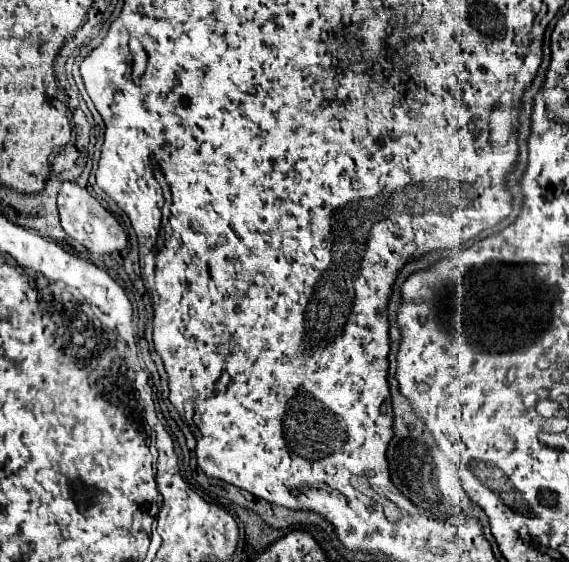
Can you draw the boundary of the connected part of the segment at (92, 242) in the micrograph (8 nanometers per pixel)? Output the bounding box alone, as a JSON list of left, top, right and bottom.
[58,183,128,255]

